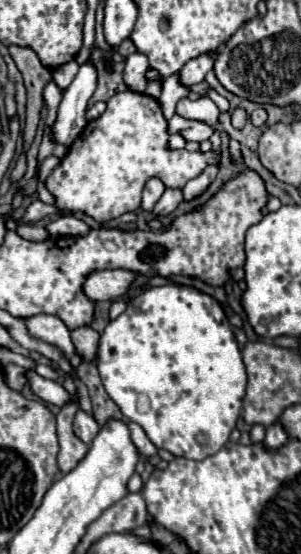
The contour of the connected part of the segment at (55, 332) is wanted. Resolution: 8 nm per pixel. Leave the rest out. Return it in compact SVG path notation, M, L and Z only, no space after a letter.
M34 315L26 319L26 327L30 335L48 341L56 345L68 359L76 355L72 339L70 339L70 329L64 325L64 321L56 315Z

